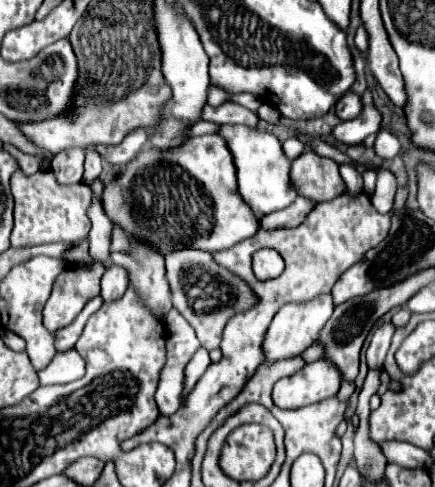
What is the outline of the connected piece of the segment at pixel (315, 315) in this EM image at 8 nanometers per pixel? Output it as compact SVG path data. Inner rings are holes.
M321 294L313 300L307 302L291 302L285 304L277 316L273 318L273 324L269 326L267 334L265 334L265 344L263 344L263 352L267 356L267 360L285 360L285 358L295 358L299 356L305 348L309 348L311 344L315 344L317 340L317 332L321 332L321 328L325 326L325 322L329 320L329 316L333 314L333 298L331 294Z

